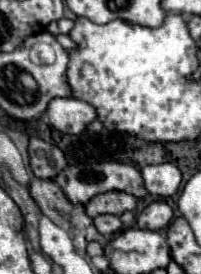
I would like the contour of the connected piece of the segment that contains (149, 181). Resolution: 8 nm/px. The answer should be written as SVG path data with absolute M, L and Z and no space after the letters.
M164 162L164 164L154 164L154 166L144 166L142 170L146 190L154 196L174 196L176 190L180 188L182 182L182 172L176 164Z

